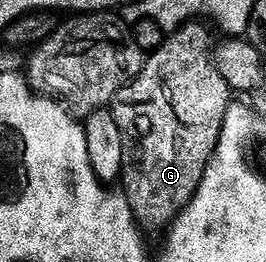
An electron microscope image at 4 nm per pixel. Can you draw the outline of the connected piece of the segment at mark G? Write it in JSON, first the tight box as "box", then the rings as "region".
{"box":[110,20,234,232],"region":[[[196,20],[184,23],[174,34],[174,38],[180,42],[165,40],[159,48],[151,51],[135,77],[116,93],[110,106],[122,132],[124,145],[122,193],[132,205],[132,215],[136,217],[137,226],[144,232],[167,231],[190,204],[202,184],[202,176],[216,150],[226,112],[234,98],[233,91],[216,67],[213,51],[210,49],[213,45],[212,38],[208,35],[207,28],[199,25],[204,24]]]}

